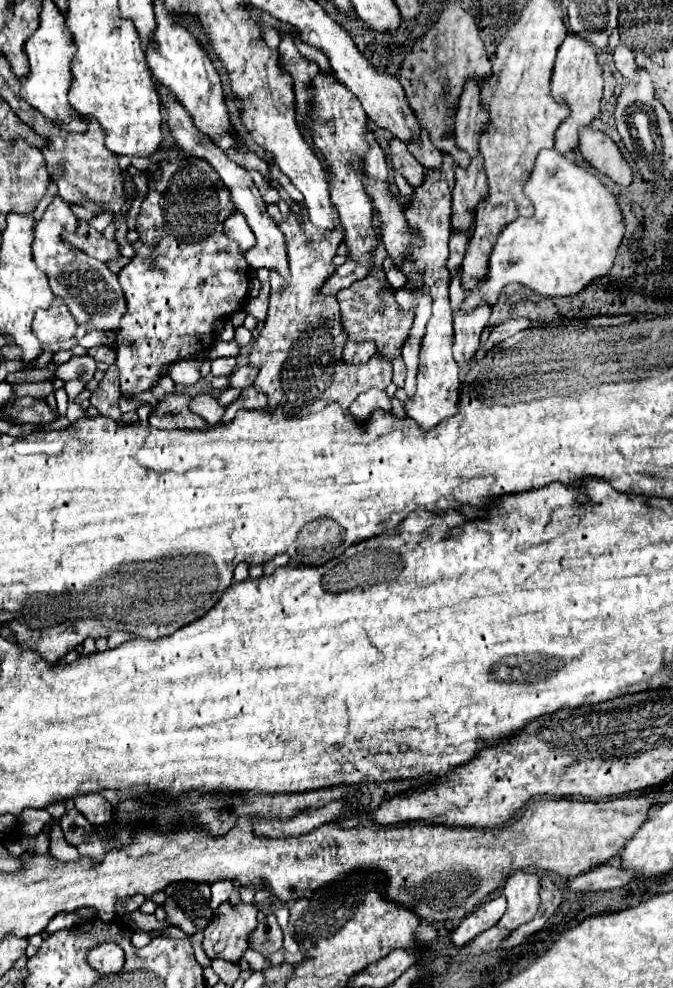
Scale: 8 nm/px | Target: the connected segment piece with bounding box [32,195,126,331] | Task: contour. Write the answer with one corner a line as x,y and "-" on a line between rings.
58,195
44,211
42,219
34,227
34,243
32,243
32,255
36,265
48,275
52,293
60,297
70,313
76,317
80,325
104,329
104,331
116,331
120,327
120,319
126,313
126,301
124,293
118,285
118,275
112,273
102,261
90,259
88,255
80,253
76,247
70,247
68,243
62,243
60,233
62,227
76,227
78,219
70,209
70,203
62,201

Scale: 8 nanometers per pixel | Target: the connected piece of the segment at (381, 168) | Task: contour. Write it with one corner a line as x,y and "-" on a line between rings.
368,135
368,143
370,143
370,151
366,153
366,175
370,179
378,179
378,181
388,181
388,165
386,165
386,157
384,151
380,149
380,145
376,143
374,135

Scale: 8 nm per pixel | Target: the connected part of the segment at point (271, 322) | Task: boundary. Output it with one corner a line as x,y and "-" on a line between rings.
298,203
298,207
298,213
290,209
290,215
278,223
286,237
290,279
284,283
280,273
270,271
272,291
266,325
250,351
250,365
258,369
254,383
268,395
268,407
282,403
288,415
300,415
300,407
310,407
310,413
314,413
332,401
338,401
344,413
348,413
350,403
360,393
374,385
378,389
388,387
392,381
392,365
390,359
380,353
364,365
348,365
348,361
342,359
342,347
348,335
340,325
338,301
336,297
324,297
320,289
336,271
332,259
344,239
344,229
316,229
308,221
304,203

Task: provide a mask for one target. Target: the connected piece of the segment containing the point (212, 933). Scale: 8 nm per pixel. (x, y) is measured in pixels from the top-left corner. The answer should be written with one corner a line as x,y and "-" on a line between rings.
224,903
216,911
216,917
204,929
202,949
210,959
224,959
238,963
248,949
248,935
256,929
256,905
230,905

